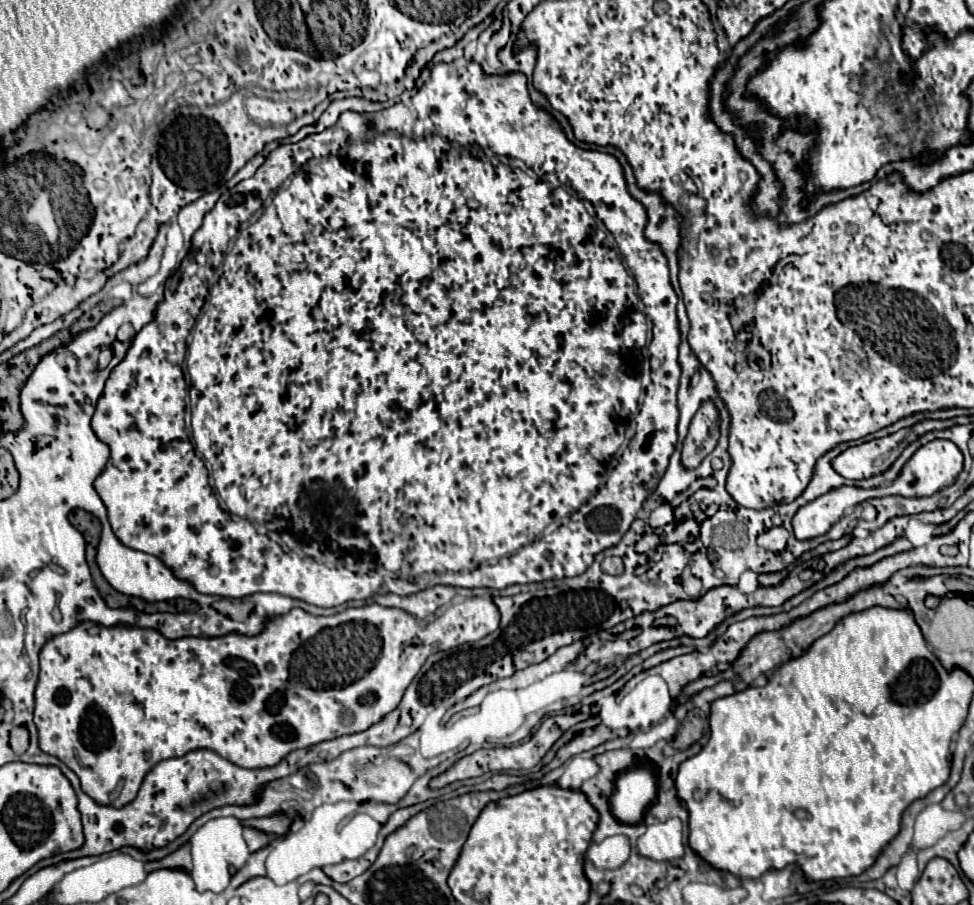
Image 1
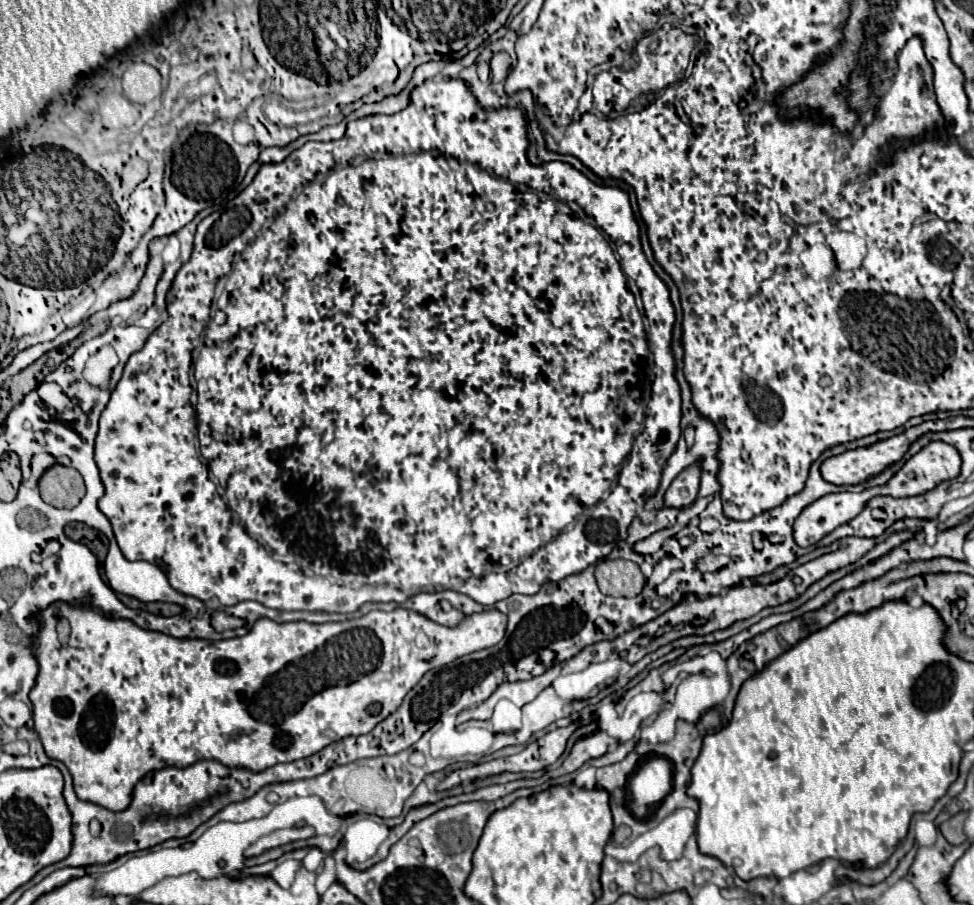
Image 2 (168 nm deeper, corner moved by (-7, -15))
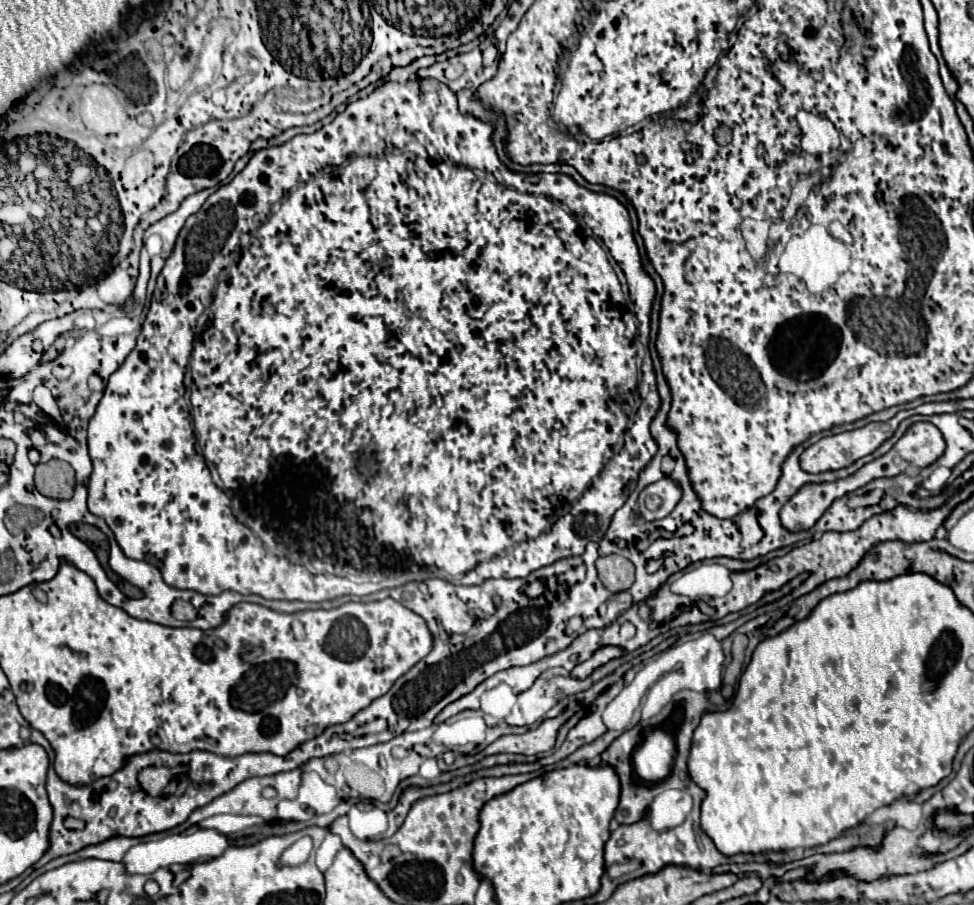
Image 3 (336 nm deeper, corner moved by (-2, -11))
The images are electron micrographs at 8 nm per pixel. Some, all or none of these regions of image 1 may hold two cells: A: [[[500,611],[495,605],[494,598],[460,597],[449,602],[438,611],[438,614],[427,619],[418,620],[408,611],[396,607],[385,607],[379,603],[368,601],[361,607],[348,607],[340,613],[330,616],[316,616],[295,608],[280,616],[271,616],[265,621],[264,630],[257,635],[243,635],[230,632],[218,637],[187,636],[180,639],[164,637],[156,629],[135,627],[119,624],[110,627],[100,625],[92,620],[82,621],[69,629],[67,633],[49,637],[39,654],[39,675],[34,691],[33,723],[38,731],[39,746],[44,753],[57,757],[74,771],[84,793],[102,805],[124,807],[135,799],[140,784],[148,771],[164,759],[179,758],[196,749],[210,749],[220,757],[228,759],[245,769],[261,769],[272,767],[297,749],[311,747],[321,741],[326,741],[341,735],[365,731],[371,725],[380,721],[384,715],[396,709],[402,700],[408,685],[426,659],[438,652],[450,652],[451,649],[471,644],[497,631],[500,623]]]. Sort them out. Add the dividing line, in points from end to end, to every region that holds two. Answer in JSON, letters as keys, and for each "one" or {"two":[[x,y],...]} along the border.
{"A":"one"}

